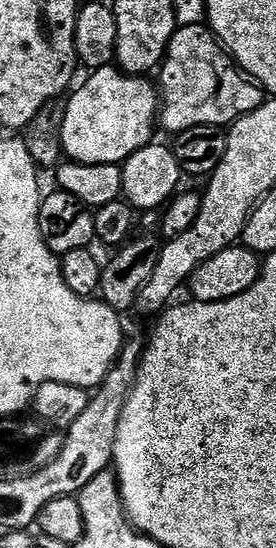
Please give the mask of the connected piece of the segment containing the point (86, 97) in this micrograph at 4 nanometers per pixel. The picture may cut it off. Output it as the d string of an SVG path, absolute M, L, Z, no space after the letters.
M116 66L95 69L89 76L92 77L80 89L77 87L64 105L63 155L78 164L123 165L139 148L153 143L152 131L157 131L160 113L157 85L144 76L129 76Z

